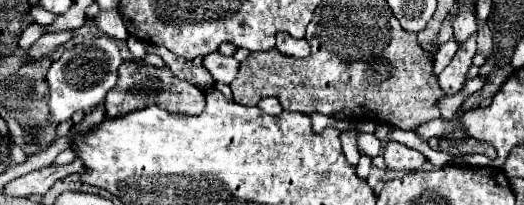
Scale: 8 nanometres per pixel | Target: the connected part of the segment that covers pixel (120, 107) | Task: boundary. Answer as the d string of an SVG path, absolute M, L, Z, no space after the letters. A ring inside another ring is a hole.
M124 61L122 69L118 71L118 85L106 95L106 119L116 119L120 115L132 113L142 109L142 95L146 95L146 105L160 105L168 113L176 115L198 115L206 105L206 93L184 79L178 79L166 65L164 67L140 67L134 61Z

